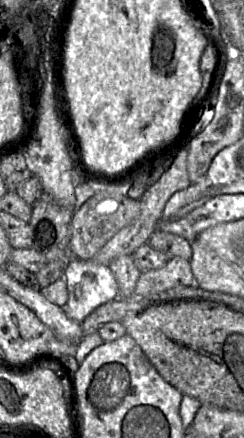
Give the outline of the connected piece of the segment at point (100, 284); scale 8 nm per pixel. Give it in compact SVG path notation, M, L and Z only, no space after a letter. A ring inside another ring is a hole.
M73 258L64 268L63 278L67 284L68 300L62 309L68 318L79 324L95 309L120 296L118 284L109 266L94 260Z

